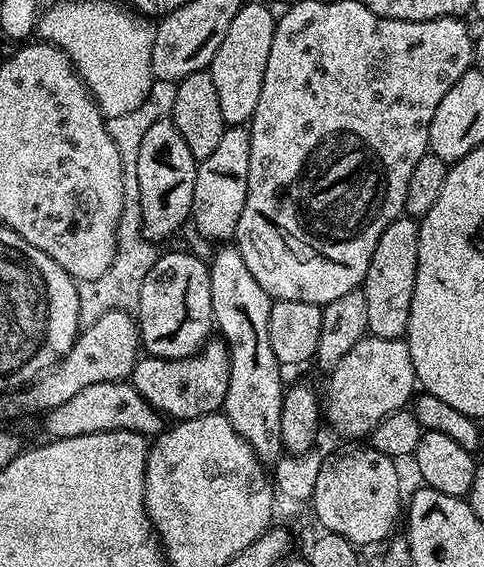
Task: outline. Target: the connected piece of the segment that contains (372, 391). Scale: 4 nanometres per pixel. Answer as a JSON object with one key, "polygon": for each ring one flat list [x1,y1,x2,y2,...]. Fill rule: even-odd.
{"polygon":[[366,335,361,341,354,343,354,347,346,351,346,355,342,355,338,364,331,366,329,373,332,374,324,385,324,393,322,389,322,413,327,424,329,421,342,436,352,437,348,439,367,438,383,417,405,408,418,389,414,363,410,359,408,342,404,339,395,341]]}

